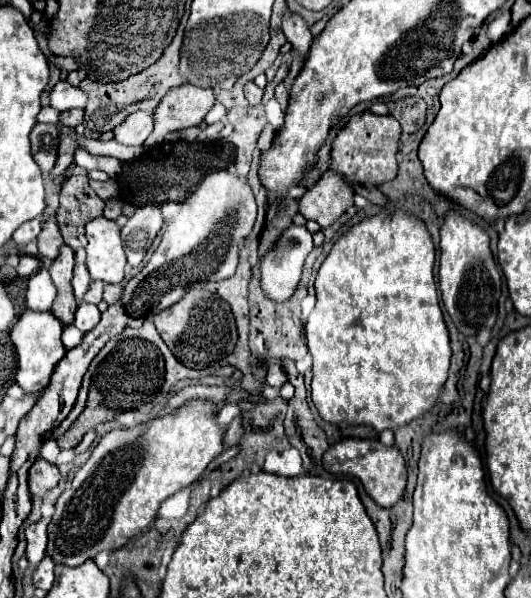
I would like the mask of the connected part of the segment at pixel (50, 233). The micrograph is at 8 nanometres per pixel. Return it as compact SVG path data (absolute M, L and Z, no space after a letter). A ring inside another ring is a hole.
M50 218L50 220L46 222L46 226L42 228L42 232L40 232L36 244L38 244L38 250L40 250L40 254L42 254L44 258L48 258L48 260L58 258L64 240L62 240L62 236L60 236L60 230L58 230L54 218Z

